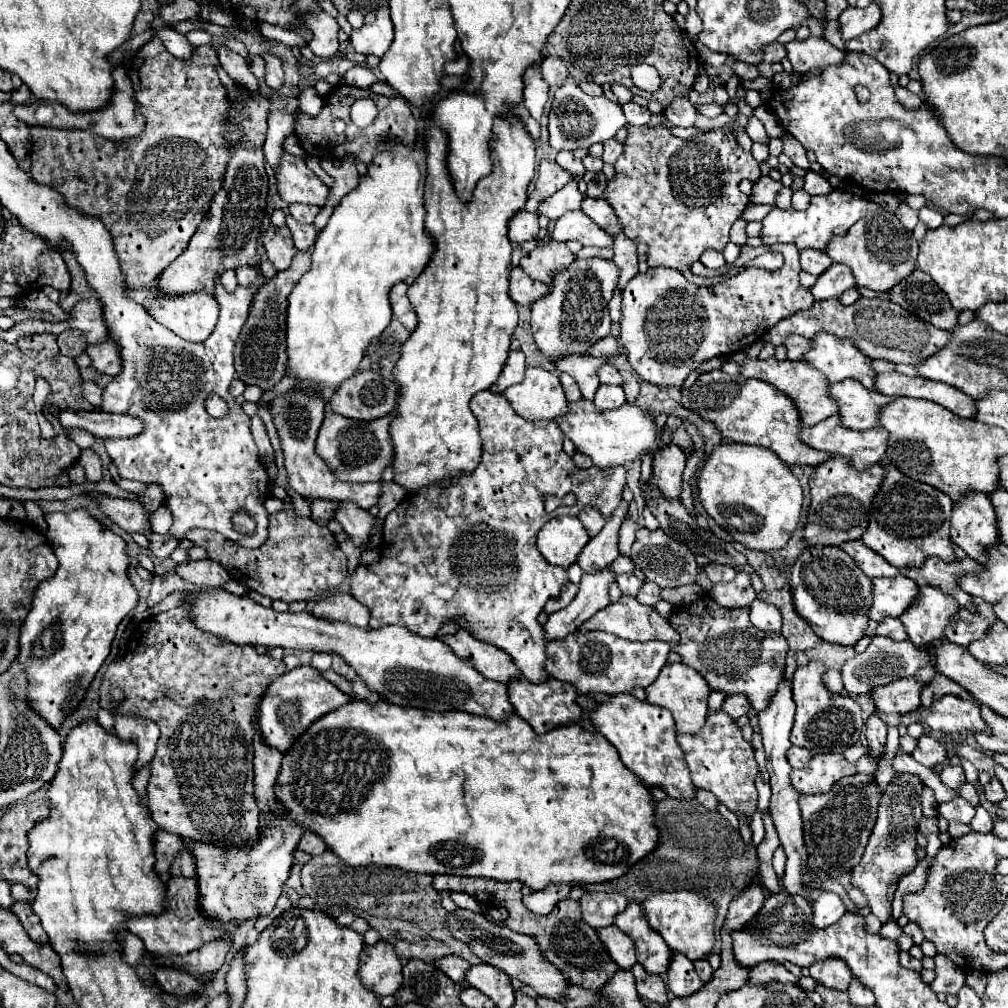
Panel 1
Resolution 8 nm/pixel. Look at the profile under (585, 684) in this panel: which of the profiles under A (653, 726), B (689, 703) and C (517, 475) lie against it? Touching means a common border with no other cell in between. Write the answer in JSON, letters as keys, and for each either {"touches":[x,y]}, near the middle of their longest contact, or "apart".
{"A":{"touches":[621,693]},"B":{"touches":[656,677]},"C":{"touches":[545,660]}}

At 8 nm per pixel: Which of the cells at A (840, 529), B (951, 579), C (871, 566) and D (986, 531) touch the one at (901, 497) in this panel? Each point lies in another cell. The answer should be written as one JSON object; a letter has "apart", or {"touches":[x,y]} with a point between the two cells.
{"A":{"touches":[872,500]},"B":{"touches":[926,559]},"C":{"touches":[880,554]},"D":{"touches":[950,525]}}

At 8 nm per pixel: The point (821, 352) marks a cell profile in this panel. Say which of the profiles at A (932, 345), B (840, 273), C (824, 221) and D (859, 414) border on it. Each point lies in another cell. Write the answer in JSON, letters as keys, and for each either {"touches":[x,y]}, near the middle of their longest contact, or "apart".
{"A":{"touches":[847,339]},"B":"apart","C":"apart","D":{"touches":[854,380]}}

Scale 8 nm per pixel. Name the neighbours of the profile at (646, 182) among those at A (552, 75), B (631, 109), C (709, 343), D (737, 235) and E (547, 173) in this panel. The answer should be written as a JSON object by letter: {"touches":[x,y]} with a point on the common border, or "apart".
{"A":"apart","B":{"touches":[637,125]},"C":{"touches":[681,273]},"D":{"touches":[730,229]},"E":"apart"}

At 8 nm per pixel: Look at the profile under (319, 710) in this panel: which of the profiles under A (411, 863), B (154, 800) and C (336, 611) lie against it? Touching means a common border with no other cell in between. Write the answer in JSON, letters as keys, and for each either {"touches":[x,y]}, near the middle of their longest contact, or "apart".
{"A":{"touches":[314,721]},"B":{"touches":[270,683]},"C":"apart"}

